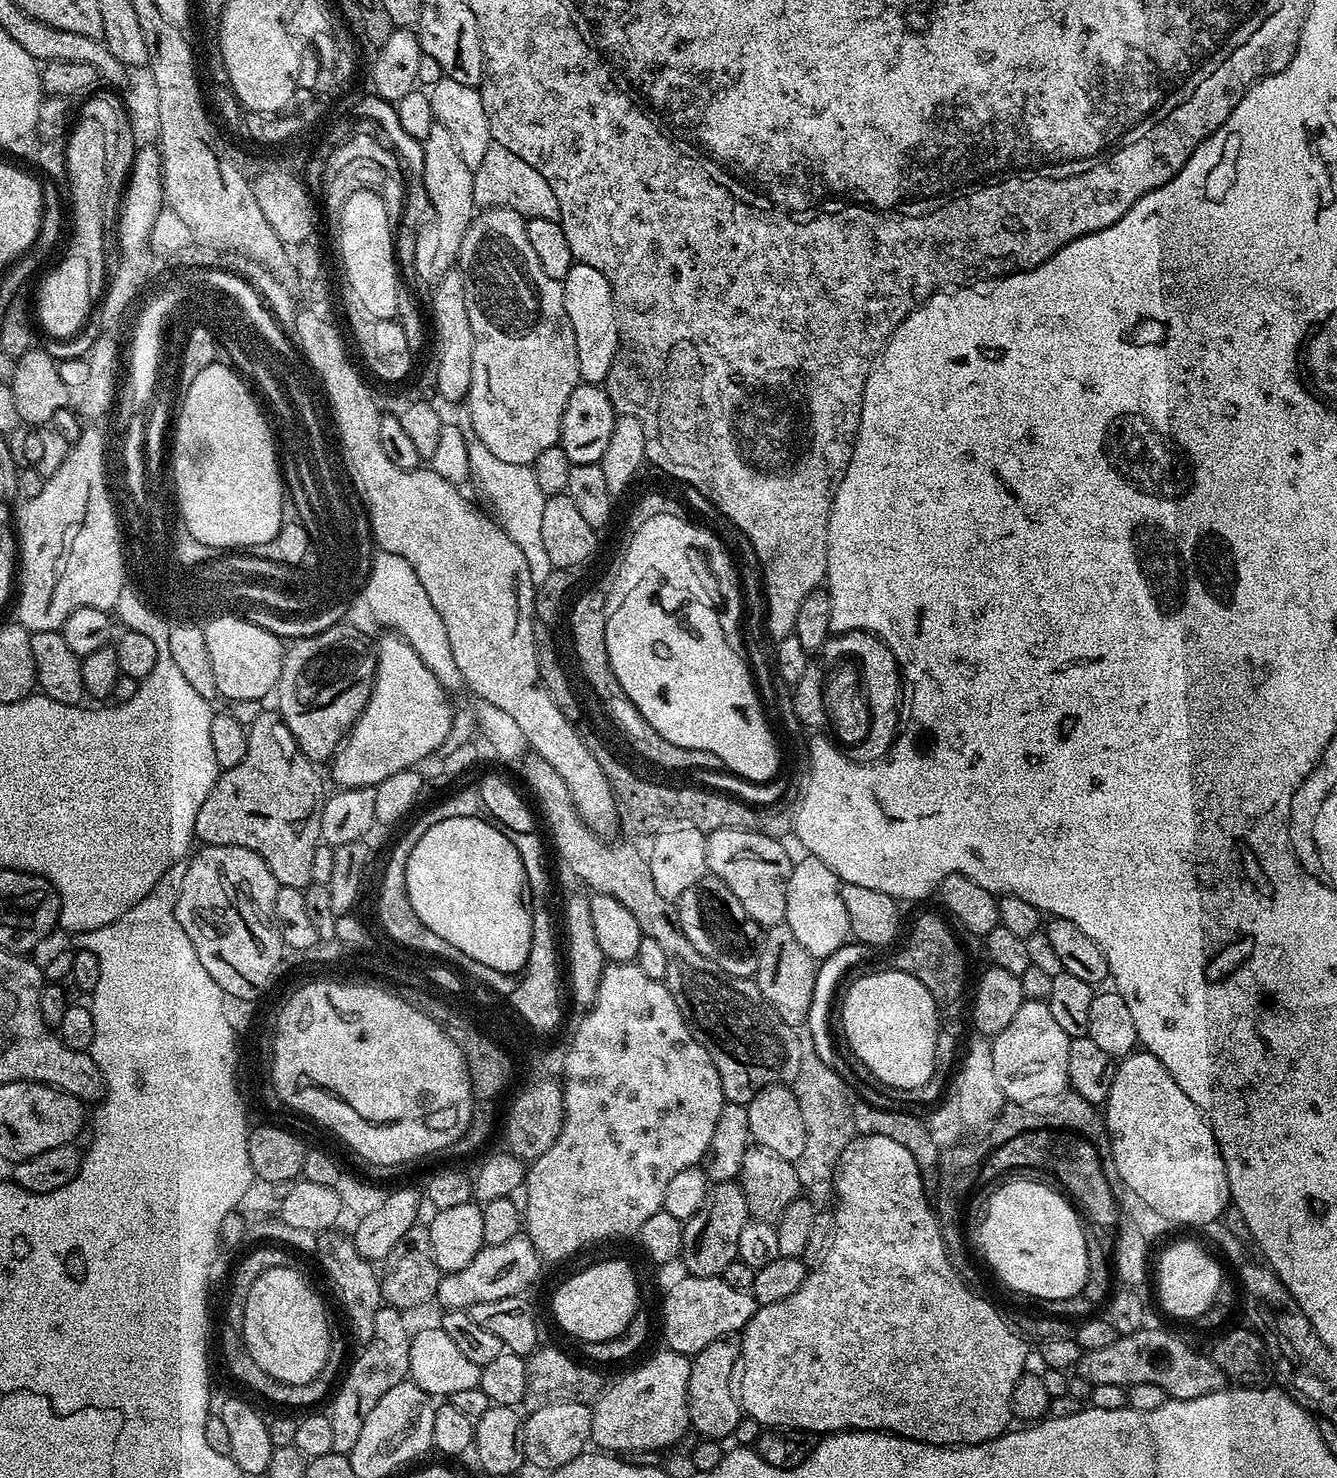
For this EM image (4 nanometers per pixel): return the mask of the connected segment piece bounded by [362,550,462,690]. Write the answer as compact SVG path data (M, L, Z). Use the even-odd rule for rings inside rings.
M383 550L375 553L371 561L371 571L362 588L362 598L368 603L368 612L389 633L401 636L407 644L426 662L426 666L438 678L440 685L449 690L461 687L462 681L458 662L454 662L454 650L450 650L450 637L446 635L446 626L442 626L442 618L438 618L438 610L430 606L430 598L426 598L426 590L422 590L422 582L418 582L418 574L398 554L390 554Z

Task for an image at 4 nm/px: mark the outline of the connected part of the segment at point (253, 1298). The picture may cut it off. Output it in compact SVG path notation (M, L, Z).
M293 1266L266 1270L250 1286L242 1305L242 1335L248 1353L274 1379L287 1384L310 1382L326 1366L329 1350L334 1346L328 1329L328 1312L308 1280Z

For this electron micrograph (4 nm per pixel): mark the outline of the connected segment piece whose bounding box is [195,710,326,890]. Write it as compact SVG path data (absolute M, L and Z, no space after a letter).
M261 710L258 718L247 725L247 730L246 758L242 758L238 766L223 769L214 790L206 794L202 810L198 810L195 839L204 846L242 846L258 854L262 862L270 866L270 874L274 874L279 887L303 890L312 883L310 870L314 863L314 850L322 842L322 806L326 799L324 780L316 773L317 765L302 754L279 711Z

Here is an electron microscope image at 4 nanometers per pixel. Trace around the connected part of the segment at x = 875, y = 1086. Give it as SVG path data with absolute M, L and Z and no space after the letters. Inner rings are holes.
M844 964L844 968L840 968L840 972L836 972L836 976L828 976L828 984L816 984L814 986L814 998L810 1002L808 1007L808 1023L806 1029L809 1034L809 1038L812 1039L813 1048L817 1052L818 1058L830 1066L830 1069L834 1070L834 1073L838 1074L842 1078L843 1082L846 1082L848 1087L853 1088L854 1094L859 1099L864 1100L870 1107L879 1108L882 1111L890 1112L905 1112L910 1115L922 1116L928 1110L926 1103L918 1103L913 1100L906 1100L902 1102L901 1096L897 1089L891 1088L886 1082L882 1082L876 1076L870 1076L862 1071L861 1065L857 1063L855 1059L843 1056L842 1053L836 1052L836 1048L832 1045L832 1024L828 1021L828 1015L833 1015L834 1004L832 1008L832 995L838 990L838 985L853 971L850 964Z

